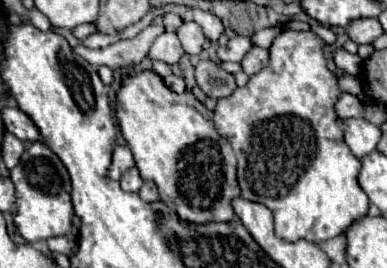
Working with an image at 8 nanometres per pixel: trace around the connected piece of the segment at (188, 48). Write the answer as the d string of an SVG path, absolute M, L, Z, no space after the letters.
M193 21L183 23L183 25L177 29L177 37L181 39L183 49L185 49L187 55L199 55L199 53L201 53L203 43L205 43L205 35L203 35L203 31L199 29L197 23L193 23Z

